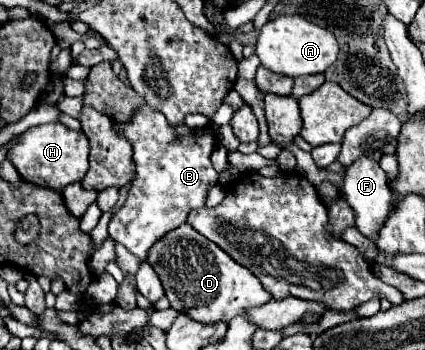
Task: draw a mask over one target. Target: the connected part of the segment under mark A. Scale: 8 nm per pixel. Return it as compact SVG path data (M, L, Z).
M278 16L262 26L256 40L256 56L266 70L298 78L306 74L326 72L326 68L332 66L338 56L338 42L332 32L308 22L302 16Z

